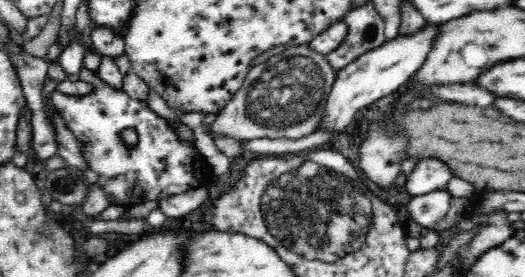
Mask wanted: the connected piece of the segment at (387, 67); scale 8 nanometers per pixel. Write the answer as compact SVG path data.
M426 22L418 32L406 36L399 34L396 38L387 39L381 46L360 55L348 66L340 69L338 80L332 86L328 97L326 116L320 129L328 128L340 132L352 122L360 109L381 100L383 96L392 95L400 87L410 83L428 60L428 54L432 52L439 35L439 26L440 24Z

